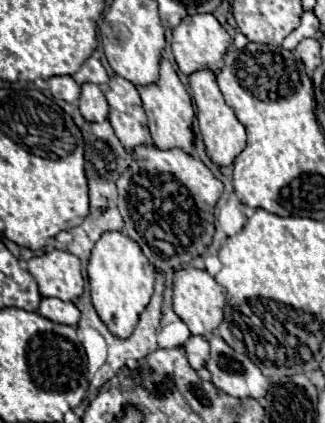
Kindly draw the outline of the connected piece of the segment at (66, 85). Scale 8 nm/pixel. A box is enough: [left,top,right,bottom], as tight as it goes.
[48,76,80,102]

